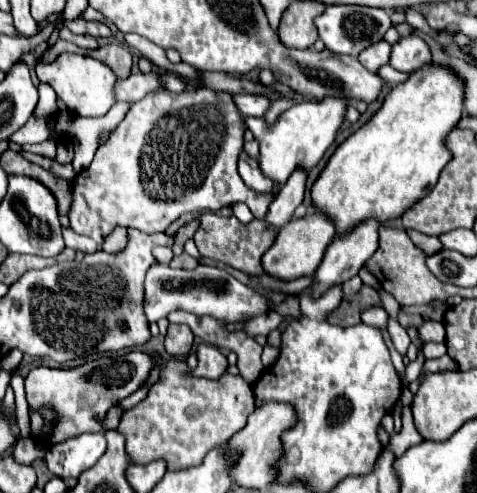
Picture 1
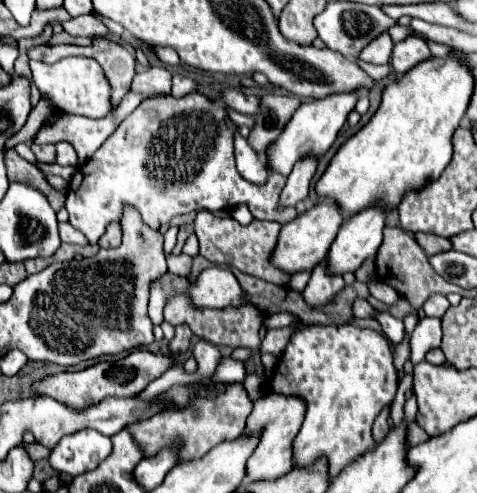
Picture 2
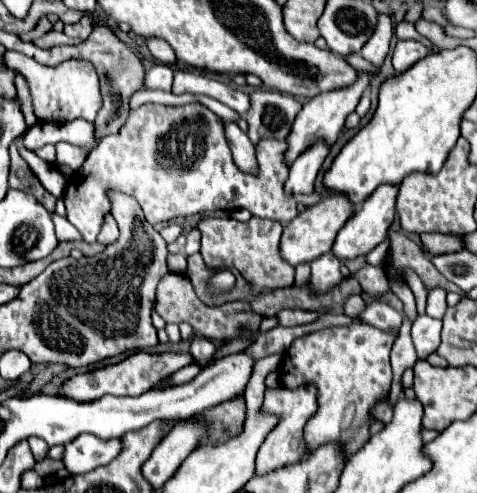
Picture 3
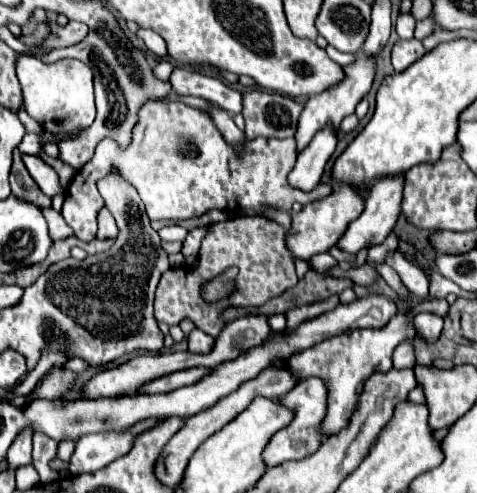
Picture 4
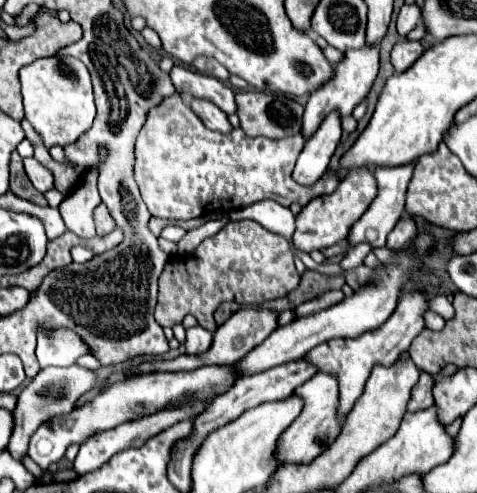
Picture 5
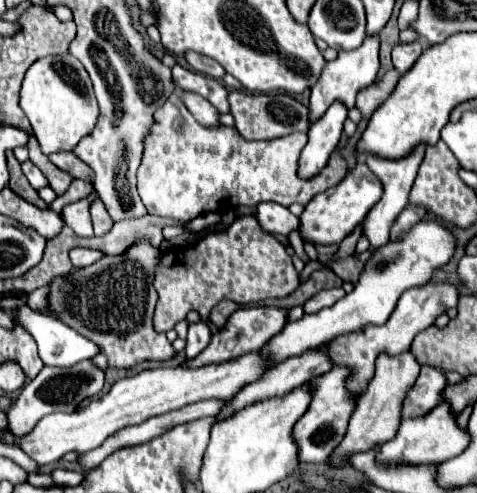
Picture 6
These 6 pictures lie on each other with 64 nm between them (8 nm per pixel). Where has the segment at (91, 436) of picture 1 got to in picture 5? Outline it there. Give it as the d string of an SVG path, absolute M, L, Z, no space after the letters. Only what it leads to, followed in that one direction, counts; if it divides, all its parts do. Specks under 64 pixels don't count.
M194 402L192 406L182 406L182 408L174 408L174 410L168 410L168 412L158 412L158 414L152 414L152 416L146 416L146 418L140 418L136 422L126 422L126 424L120 424L108 432L102 432L100 436L88 440L86 444L80 446L80 452L74 460L74 470L78 474L86 474L86 472L92 472L96 468L100 468L104 462L108 462L116 452L120 450L126 450L126 448L138 448L140 444L144 444L144 440L148 440L150 436L156 436L156 432L162 432L164 428L170 428L172 424L180 422L180 420L194 420L196 416L200 416L200 412L206 412L208 404L206 402Z

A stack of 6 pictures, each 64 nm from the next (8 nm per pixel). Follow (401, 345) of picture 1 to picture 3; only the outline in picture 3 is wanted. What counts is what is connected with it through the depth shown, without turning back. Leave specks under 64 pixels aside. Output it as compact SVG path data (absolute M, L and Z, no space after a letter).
M374 300L374 302L366 302L366 308L356 316L360 322L364 324L372 324L376 328L382 330L390 330L390 328L400 328L402 324L402 312L394 310L390 304L386 304L384 300Z

